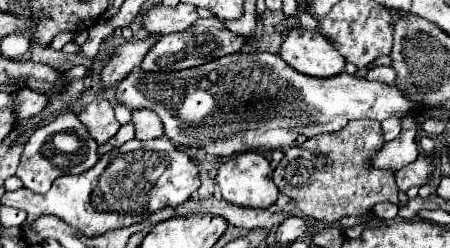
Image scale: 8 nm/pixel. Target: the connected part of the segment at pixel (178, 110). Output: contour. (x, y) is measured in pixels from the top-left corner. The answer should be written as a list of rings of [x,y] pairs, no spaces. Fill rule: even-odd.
[[[234,53],[176,73],[144,73],[136,67],[118,85],[116,97],[130,109],[154,111],[164,123],[164,135],[174,145],[204,149],[216,157],[258,149],[286,149],[296,141],[298,133],[306,137],[334,133],[352,119],[384,121],[390,117],[414,115],[422,119],[428,115],[428,109],[410,101],[396,85],[366,81],[348,73],[330,79],[308,77],[274,53]],[[278,81],[286,83],[286,101]]]

